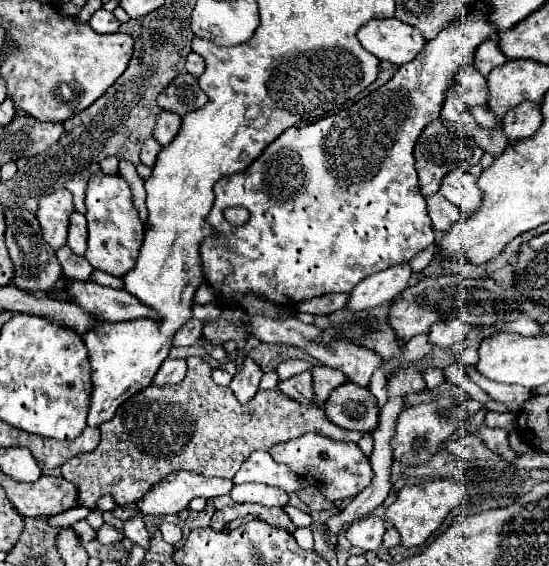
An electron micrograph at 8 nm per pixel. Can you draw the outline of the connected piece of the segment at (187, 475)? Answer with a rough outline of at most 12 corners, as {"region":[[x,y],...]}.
{"region":[[180,470],[168,474],[138,508],[176,514],[192,498],[230,494],[232,480]]}

